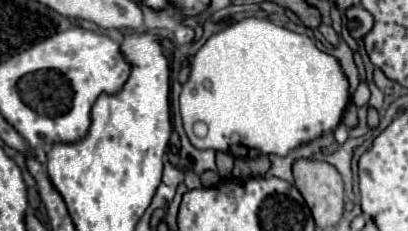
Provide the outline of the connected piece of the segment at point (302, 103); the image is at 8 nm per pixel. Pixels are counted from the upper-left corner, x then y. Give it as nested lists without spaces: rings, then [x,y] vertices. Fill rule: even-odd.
[[[245,18],[213,34],[193,56],[189,80],[183,84],[179,102],[183,128],[195,148],[221,150],[243,160],[261,154],[287,156],[297,146],[321,138],[339,126],[349,106],[349,82],[339,60],[321,52],[309,36],[295,34],[269,20]],[[195,122],[205,122],[209,126],[205,138],[195,138]]]

